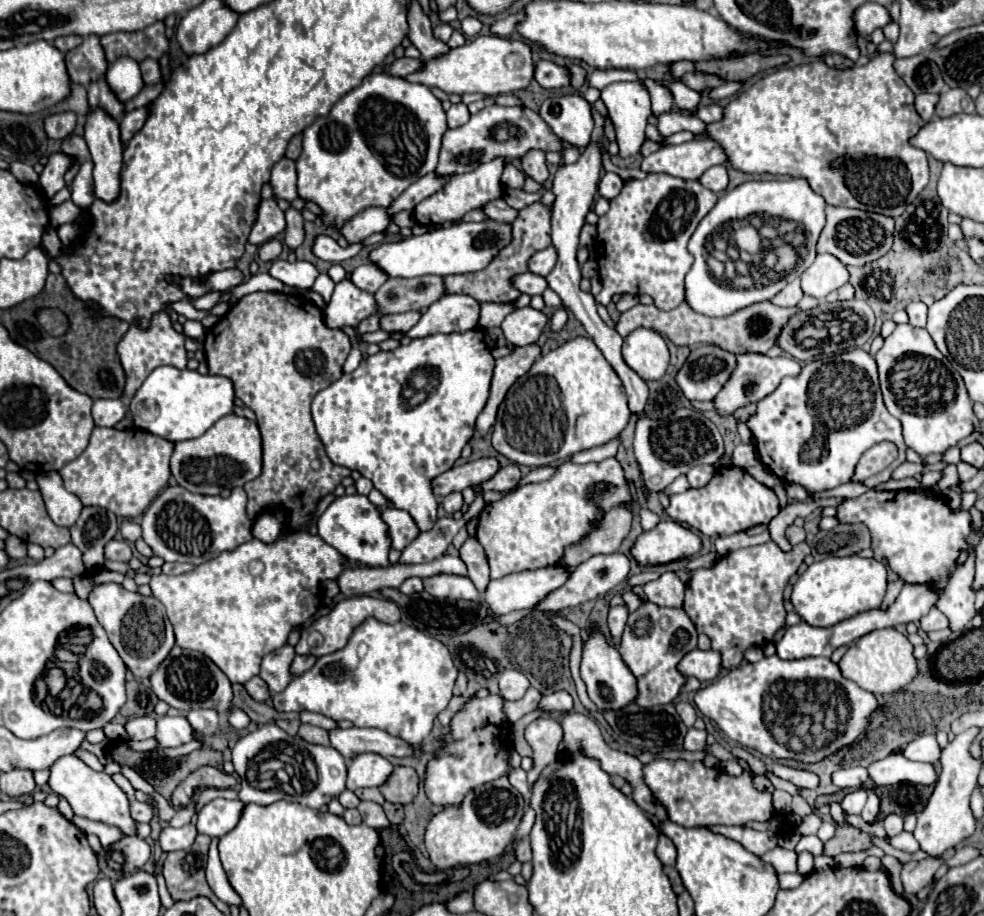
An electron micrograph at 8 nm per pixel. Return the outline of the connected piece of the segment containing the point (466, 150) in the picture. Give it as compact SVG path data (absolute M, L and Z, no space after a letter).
M486 104L478 114L472 114L470 120L464 126L448 128L442 136L442 148L440 148L440 160L436 166L436 176L454 176L464 174L470 170L476 170L482 162L494 160L496 156L504 156L506 160L522 158L528 150L540 148L540 150L554 150L562 152L562 142L552 134L548 124L532 110L528 108L508 108L508 106L496 106Z

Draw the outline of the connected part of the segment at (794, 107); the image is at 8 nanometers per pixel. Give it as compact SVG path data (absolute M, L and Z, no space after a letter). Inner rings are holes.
M884 52L874 56L868 64L864 66L852 66L852 68L844 68L844 70L836 70L824 64L824 60L814 60L810 64L804 66L794 66L794 68L780 68L775 70L764 78L760 78L758 82L754 82L750 86L750 90L742 92L740 96L736 96L732 102L728 102L724 106L724 116L718 122L710 122L706 124L704 130L704 138L710 138L714 142L720 144L722 152L726 154L726 160L732 168L740 170L740 172L748 172L748 174L780 174L780 176L794 176L794 178L804 178L808 180L810 188L820 194L826 204L830 206L846 206L846 208L860 208L860 210L868 210L868 212L880 212L886 216L900 216L900 212L904 212L904 204L910 204L928 184L928 156L926 152L920 152L918 148L912 148L908 144L908 136L914 136L922 126L924 120L920 120L920 116L916 116L916 110L912 108L912 100L914 100L914 92L904 84L904 80L894 72L892 68L894 62L894 52Z

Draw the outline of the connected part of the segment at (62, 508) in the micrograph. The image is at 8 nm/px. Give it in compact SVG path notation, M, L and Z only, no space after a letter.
M58 472L40 474L36 478L36 482L38 482L40 494L44 498L44 504L46 504L46 510L48 510L48 516L52 518L52 522L58 526L70 528L82 512L80 498L64 488Z

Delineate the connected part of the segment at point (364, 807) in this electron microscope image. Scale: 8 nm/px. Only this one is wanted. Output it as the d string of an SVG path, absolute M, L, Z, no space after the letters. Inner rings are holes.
M361 801L358 811L362 816L362 821L371 828L390 828L393 825L387 819L381 805L374 802Z

